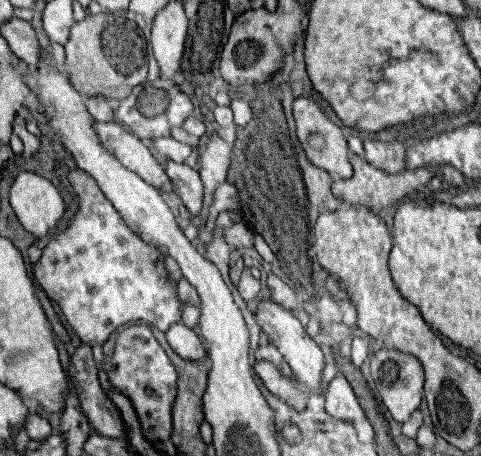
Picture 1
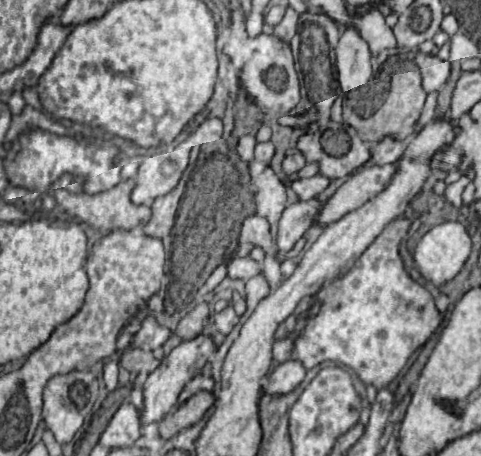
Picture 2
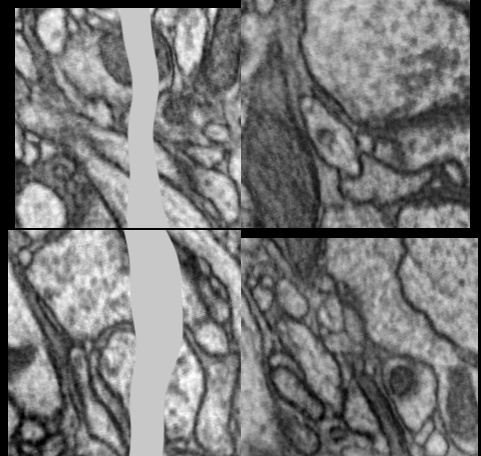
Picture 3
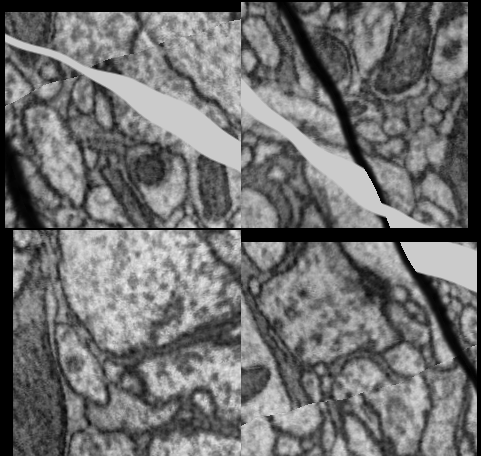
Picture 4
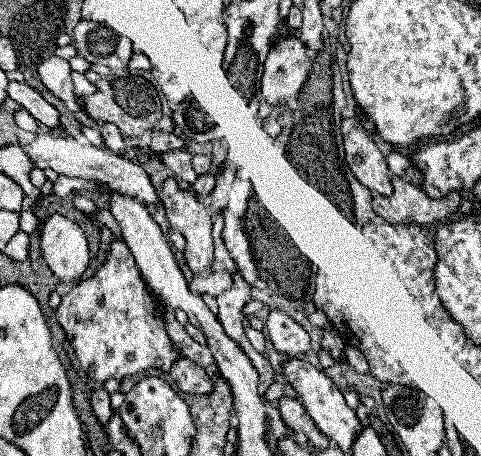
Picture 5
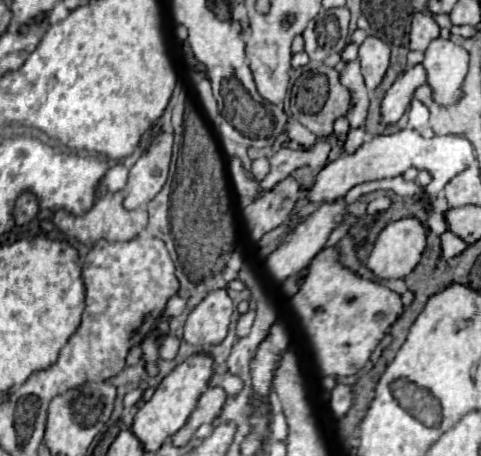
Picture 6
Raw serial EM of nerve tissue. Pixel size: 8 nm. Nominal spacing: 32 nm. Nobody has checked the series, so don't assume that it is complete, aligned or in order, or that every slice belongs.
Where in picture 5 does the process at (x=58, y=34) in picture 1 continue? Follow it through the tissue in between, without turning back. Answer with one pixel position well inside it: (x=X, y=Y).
(x=54, y=72)

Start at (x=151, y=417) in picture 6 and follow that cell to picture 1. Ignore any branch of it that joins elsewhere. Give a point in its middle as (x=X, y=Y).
(x=300, y=352)

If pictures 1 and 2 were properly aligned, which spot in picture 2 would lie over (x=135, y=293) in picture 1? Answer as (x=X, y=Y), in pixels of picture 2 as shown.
(x=338, y=334)

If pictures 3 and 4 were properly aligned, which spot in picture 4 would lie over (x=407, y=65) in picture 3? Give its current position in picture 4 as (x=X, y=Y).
(x=147, y=299)

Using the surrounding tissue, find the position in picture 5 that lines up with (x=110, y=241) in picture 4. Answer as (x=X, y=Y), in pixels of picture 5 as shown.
(x=400, y=29)

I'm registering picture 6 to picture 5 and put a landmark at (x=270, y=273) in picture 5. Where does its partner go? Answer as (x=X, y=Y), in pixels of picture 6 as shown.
(x=220, y=255)

